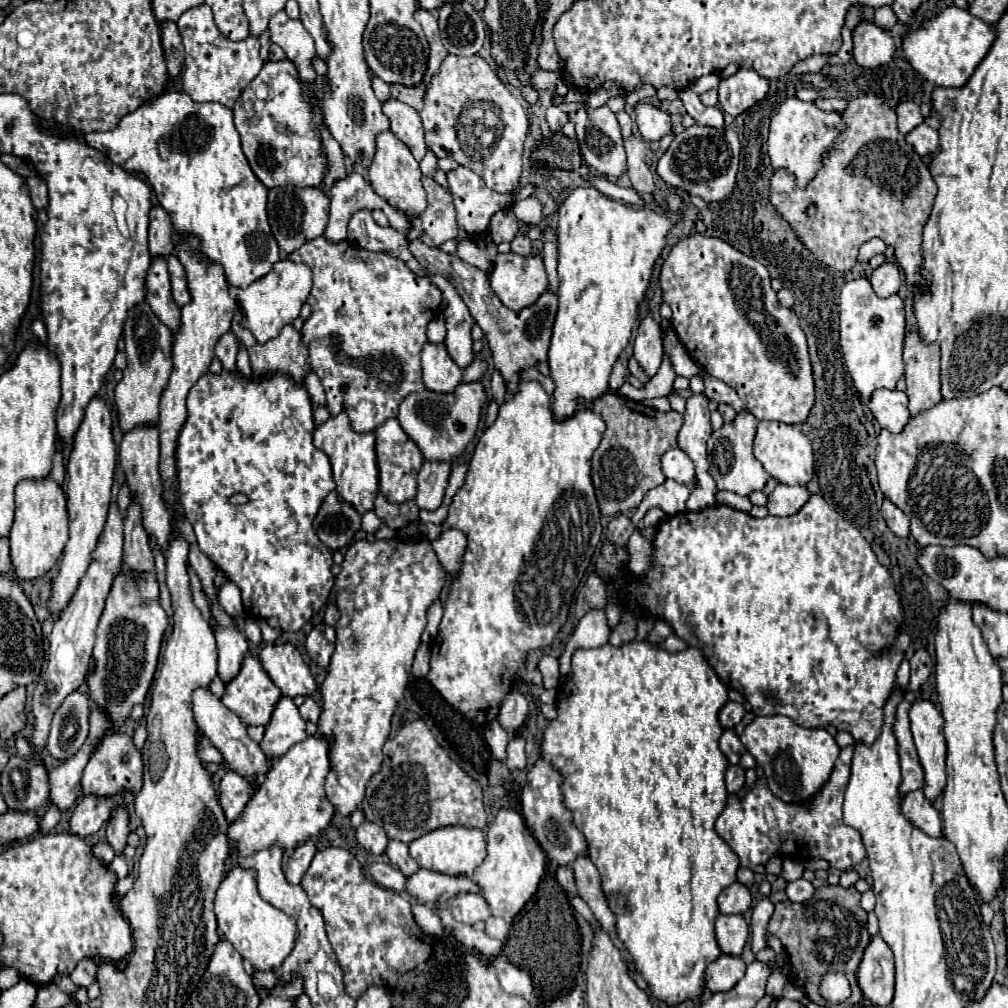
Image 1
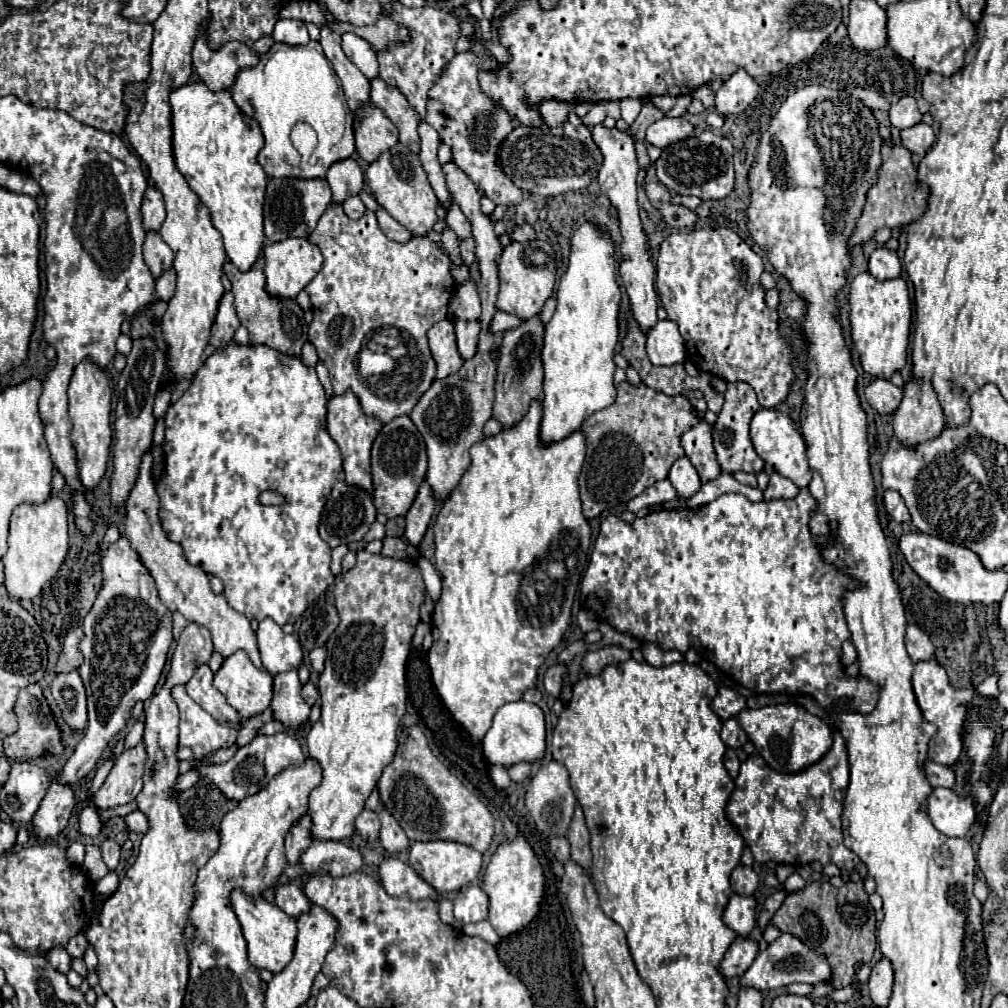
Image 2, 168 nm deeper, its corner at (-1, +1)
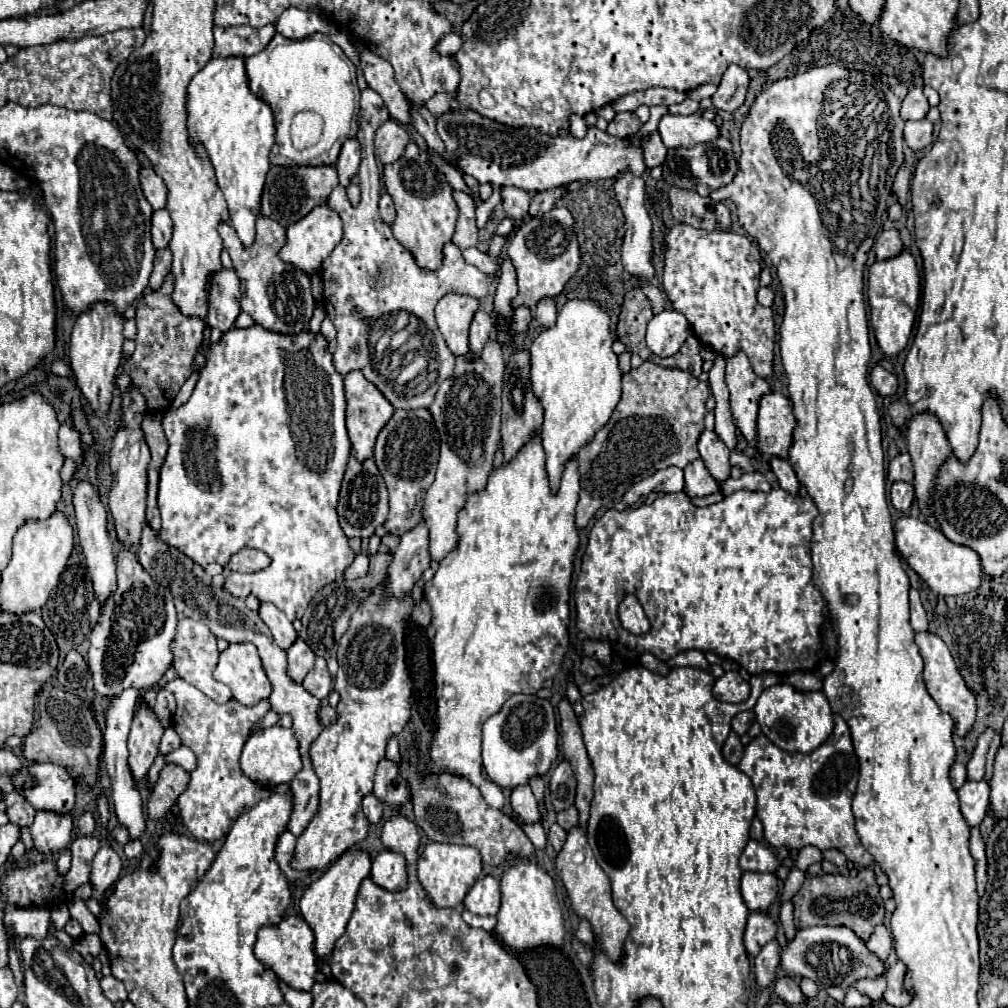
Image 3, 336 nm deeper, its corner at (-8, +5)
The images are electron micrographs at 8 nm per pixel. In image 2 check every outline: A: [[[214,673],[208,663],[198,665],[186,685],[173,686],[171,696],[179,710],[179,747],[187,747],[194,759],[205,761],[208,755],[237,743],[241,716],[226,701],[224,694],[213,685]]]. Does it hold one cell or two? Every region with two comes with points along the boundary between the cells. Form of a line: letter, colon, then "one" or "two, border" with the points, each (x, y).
A: two, border (185, 685), (186, 692), (205, 711), (216, 719), (229, 721), (238, 729)

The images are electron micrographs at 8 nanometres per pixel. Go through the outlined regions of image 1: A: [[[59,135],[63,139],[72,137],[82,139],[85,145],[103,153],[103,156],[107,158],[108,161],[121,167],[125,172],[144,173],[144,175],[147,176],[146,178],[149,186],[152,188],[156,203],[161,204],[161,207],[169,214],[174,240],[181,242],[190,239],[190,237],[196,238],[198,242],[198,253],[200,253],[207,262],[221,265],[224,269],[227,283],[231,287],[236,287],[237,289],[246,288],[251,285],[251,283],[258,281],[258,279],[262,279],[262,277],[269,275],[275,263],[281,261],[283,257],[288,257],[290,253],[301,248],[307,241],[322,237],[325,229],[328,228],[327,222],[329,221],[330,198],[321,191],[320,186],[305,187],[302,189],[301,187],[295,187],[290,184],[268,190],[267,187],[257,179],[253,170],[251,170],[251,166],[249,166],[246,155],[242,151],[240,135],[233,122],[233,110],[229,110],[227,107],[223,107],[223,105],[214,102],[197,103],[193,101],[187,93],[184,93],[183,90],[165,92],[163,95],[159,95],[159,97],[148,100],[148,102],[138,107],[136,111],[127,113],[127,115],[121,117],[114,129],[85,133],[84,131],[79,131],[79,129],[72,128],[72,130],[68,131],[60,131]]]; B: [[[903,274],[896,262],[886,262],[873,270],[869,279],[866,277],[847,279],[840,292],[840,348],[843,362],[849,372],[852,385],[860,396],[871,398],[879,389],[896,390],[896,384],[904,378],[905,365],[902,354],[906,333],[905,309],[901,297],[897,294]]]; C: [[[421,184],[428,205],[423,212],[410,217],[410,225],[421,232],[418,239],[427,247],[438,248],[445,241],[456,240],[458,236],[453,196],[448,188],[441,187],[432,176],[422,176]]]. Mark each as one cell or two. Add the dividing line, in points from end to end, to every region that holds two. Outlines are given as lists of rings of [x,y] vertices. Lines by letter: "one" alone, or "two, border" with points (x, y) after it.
A: two, border (268, 190), (266, 202), (267, 220), (270, 231), (278, 245), (279, 252), (283, 256)
B: two, border (868, 279), (872, 290), (878, 296), (885, 297), (896, 294)
C: one

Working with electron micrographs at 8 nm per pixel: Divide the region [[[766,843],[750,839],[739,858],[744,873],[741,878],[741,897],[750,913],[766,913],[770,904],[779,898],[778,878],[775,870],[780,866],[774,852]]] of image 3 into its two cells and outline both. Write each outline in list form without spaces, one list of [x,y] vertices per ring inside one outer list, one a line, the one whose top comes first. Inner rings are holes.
[[[750,839],[739,858],[742,872],[774,873],[780,866],[774,852],[766,843]]]
[[[744,872],[741,883],[741,897],[750,913],[766,913],[770,904],[779,898],[778,878],[774,873]]]

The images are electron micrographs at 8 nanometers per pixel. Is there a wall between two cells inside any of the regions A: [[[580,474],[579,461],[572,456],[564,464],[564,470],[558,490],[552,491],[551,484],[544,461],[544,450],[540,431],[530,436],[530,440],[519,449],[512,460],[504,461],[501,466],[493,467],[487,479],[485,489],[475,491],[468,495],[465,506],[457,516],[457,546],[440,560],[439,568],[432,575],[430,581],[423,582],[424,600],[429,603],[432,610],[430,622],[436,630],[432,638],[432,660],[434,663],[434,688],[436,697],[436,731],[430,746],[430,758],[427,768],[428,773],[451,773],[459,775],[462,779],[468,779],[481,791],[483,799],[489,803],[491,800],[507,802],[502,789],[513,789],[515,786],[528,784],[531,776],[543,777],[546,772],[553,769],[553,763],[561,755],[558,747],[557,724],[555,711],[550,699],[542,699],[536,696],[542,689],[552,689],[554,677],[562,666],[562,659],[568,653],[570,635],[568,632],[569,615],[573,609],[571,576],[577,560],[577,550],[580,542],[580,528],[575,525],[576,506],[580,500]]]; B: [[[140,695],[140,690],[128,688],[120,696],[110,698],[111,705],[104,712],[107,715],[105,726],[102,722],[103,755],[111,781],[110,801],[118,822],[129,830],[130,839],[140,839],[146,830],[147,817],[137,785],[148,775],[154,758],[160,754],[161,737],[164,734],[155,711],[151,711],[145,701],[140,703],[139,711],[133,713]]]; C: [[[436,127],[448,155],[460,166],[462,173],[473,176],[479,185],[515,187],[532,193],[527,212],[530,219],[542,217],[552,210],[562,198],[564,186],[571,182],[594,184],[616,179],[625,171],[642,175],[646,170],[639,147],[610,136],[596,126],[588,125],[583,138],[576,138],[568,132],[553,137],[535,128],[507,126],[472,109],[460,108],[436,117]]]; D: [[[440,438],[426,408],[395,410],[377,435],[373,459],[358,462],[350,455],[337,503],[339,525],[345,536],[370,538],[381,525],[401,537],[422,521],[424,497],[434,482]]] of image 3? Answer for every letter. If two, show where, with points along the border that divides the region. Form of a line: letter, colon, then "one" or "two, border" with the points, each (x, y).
A: two, border (535, 695), (515, 693), (482, 724), (482, 771), (486, 777), (502, 788)
B: two, border (134, 714), (127, 736), (127, 765), (132, 780), (136, 785)
C: two, border (563, 187), (554, 187), (533, 194)
D: two, border (373, 459), (387, 491), (389, 507), (384, 525)

